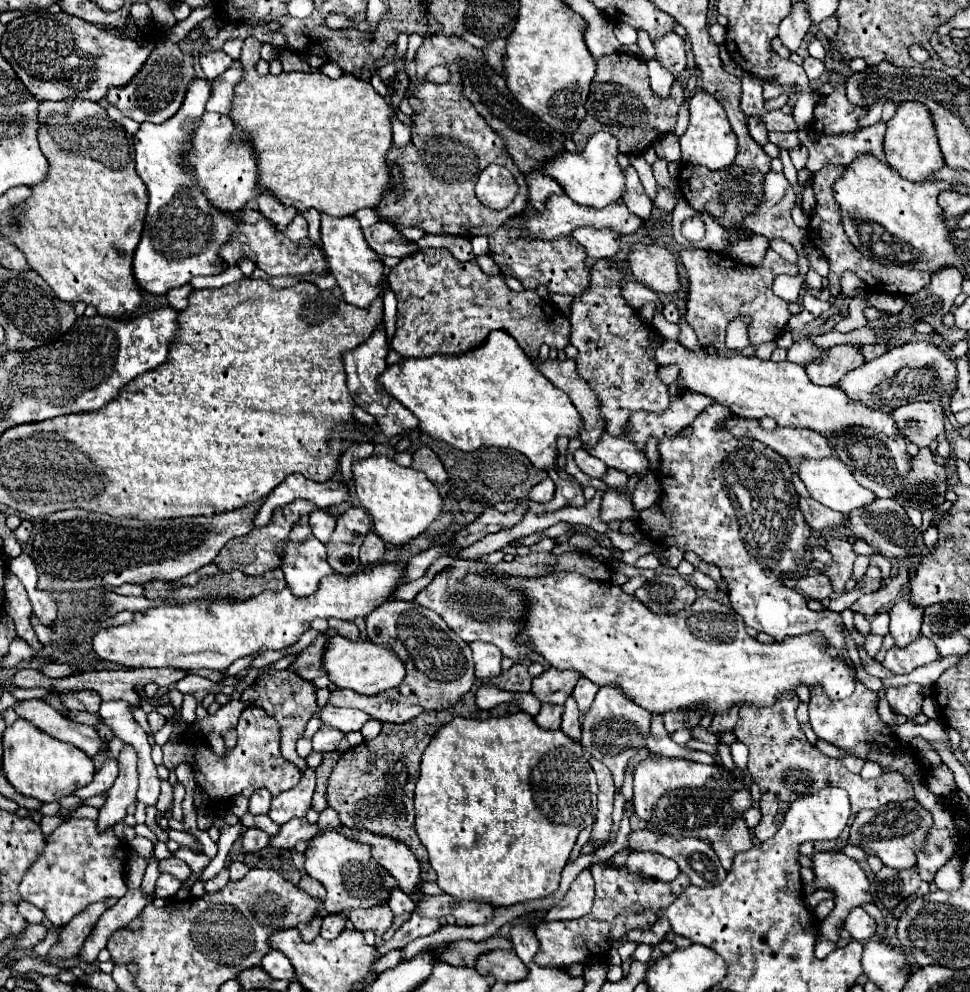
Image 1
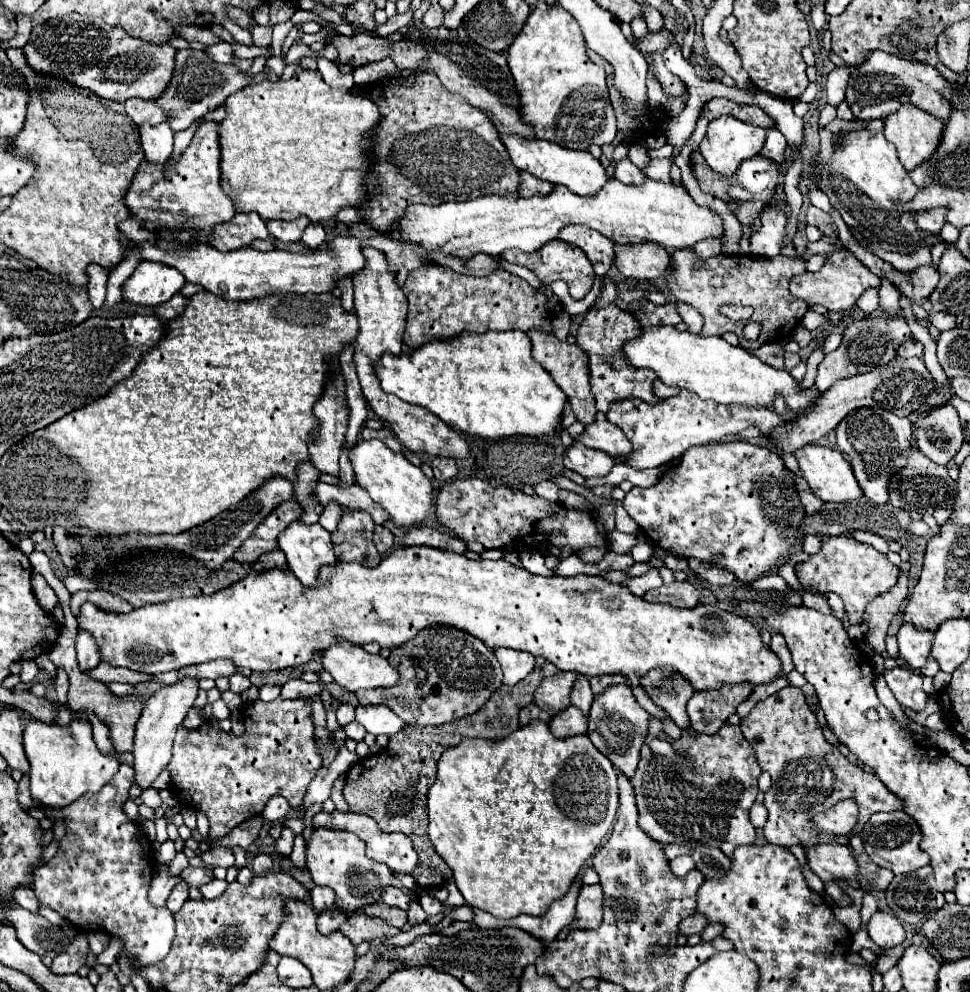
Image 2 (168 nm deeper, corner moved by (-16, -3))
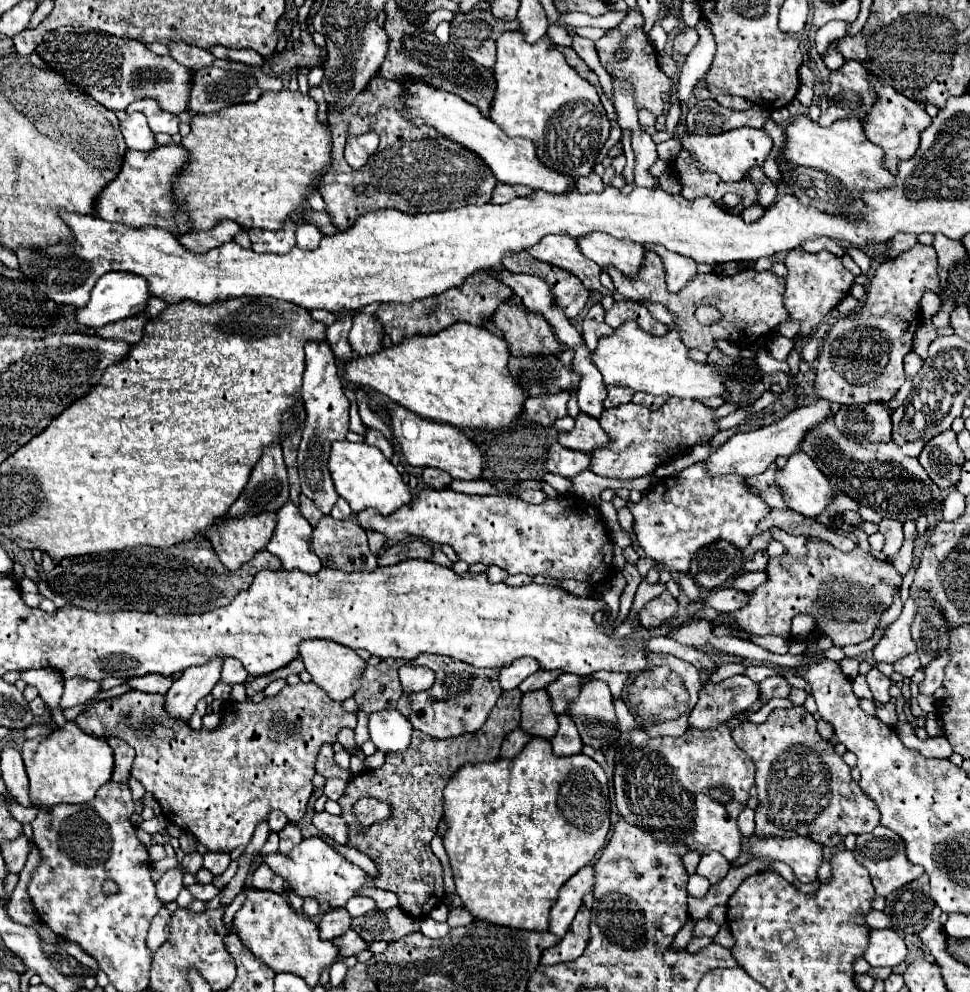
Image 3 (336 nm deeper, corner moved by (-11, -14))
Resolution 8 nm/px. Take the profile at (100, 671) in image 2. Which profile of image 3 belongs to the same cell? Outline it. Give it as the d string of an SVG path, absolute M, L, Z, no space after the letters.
M147 674L147 676L143 676L143 678L131 678L129 682L127 682L133 690L141 690L141 692L155 692L155 694L165 694L169 688L171 688L171 684L173 684L173 678L163 678L163 676L151 676L151 674Z

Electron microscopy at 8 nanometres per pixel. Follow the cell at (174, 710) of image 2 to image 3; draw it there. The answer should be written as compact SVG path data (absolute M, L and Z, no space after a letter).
M215 658L215 662L207 662L203 666L191 666L191 670L185 670L181 678L177 678L171 690L165 694L167 712L173 718L181 716L187 722L195 712L195 704L199 702L199 698L205 698L219 682L221 664L223 658Z

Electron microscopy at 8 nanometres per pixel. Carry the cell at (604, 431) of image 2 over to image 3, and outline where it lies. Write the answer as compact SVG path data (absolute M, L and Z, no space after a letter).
M583 412L575 418L575 426L571 432L559 432L559 444L571 450L579 450L585 454L591 454L595 446L607 444L607 434L599 426L597 418L591 418Z

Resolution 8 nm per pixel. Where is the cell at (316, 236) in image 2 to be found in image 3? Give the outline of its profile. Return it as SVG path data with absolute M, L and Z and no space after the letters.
M303 222L303 224L297 226L297 246L303 248L303 250L315 250L323 236L325 234L317 226L313 226L313 224Z

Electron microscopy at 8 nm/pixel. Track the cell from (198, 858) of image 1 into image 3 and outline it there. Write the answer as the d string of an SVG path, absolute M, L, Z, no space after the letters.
M207 852L207 854L203 856L203 868L207 868L209 872L213 872L215 876L223 874L223 872L227 870L229 862L231 862L231 858L229 858L227 852L223 852L223 854L209 854L209 852Z

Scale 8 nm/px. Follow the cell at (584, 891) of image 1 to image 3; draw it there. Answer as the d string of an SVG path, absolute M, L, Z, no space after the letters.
M581 906L567 934L561 938L561 942L543 952L541 964L551 966L551 964L579 958L585 952L585 946L589 942L589 918L591 918L591 912L585 906Z

